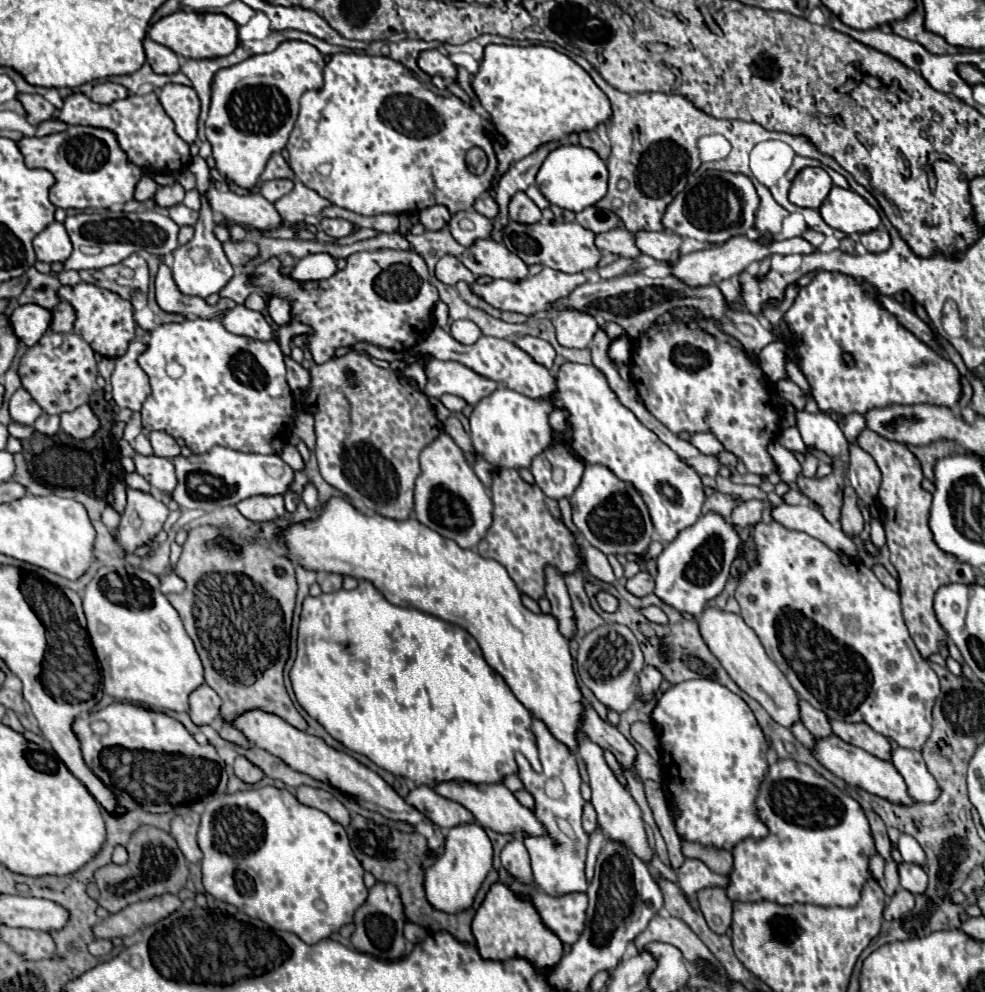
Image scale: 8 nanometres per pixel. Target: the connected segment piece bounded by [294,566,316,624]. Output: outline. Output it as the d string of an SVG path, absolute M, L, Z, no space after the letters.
M296 566L296 580L298 580L298 594L296 594L296 608L294 608L294 624L300 616L302 600L308 596L308 588L316 582L316 572L304 572L304 568Z

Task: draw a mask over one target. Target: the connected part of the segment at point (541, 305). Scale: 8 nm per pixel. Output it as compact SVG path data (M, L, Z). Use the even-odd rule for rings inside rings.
M542 268L542 272L528 276L524 280L492 280L490 284L470 284L470 290L480 296L484 302L488 302L494 308L500 310L510 310L510 312L520 312L520 314L536 314L536 312L544 312L544 310L552 310L552 306L566 298L576 286L584 284L586 276L582 272L574 272L574 274L566 274L560 270L552 270L552 268Z

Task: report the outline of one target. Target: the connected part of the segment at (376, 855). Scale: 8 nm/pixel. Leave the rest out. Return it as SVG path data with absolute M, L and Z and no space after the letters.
M352 816L350 820L350 826L346 828L348 830L348 838L350 838L350 844L352 844L352 850L356 852L356 858L360 860L362 868L366 872L372 872L376 876L376 880L380 882L390 882L394 886L398 886L400 894L402 894L402 900L404 900L404 912L406 912L406 918L410 922L416 922L420 926L424 926L428 932L438 932L438 930L448 930L452 932L458 940L464 940L464 942L472 942L474 936L472 936L472 930L470 930L470 922L472 922L472 916L476 912L476 906L484 900L486 892L490 890L490 886L494 882L498 882L498 870L490 870L490 874L486 876L482 888L478 890L476 898L474 898L474 904L464 910L464 912L456 912L456 914L448 914L448 912L442 912L442 910L436 910L428 900L426 900L426 892L424 892L424 868L422 868L422 862L426 860L428 856L428 842L426 838L420 834L420 832L400 832L396 828L388 828L386 824L376 824L364 816Z

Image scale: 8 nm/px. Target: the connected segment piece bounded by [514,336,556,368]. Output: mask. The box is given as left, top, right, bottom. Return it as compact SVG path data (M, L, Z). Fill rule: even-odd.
M516 336L514 340L524 352L528 352L538 364L544 364L546 368L552 368L552 362L554 362L554 348L550 342L542 340L542 338L536 338L536 336Z

